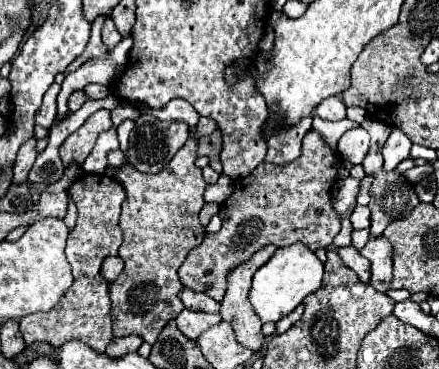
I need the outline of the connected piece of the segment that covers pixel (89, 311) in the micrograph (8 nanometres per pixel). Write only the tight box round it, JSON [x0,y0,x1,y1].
[21,173,127,353]

